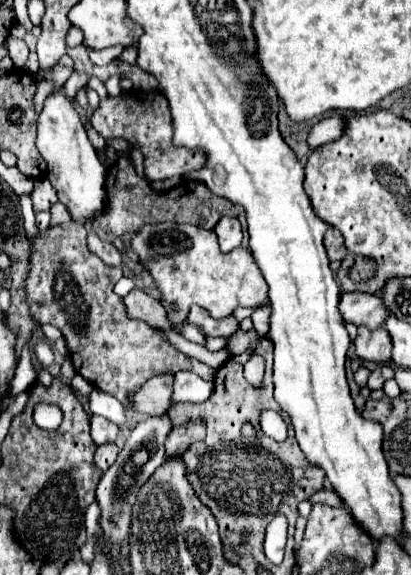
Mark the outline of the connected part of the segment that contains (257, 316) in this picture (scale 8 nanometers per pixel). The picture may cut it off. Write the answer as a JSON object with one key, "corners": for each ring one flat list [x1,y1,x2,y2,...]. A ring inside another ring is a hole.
{"corners":[[260,307,258,311,252,313,254,331,258,331,262,337,268,335,268,319,270,319,270,307]]}

